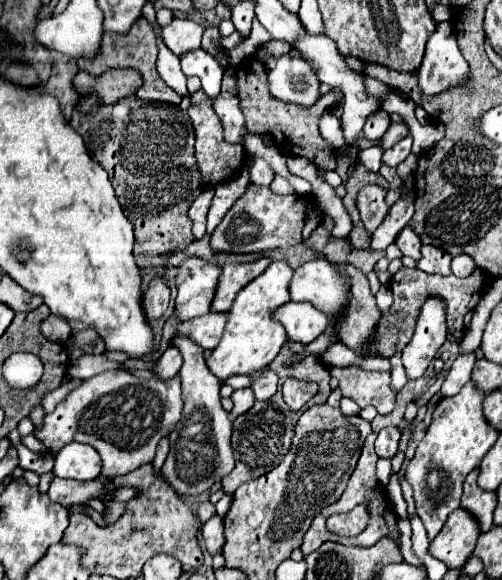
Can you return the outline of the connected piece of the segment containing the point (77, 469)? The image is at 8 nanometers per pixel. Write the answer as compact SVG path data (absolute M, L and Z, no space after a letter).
M67 443L55 455L55 477L89 481L101 473L101 457L99 453L85 443Z

